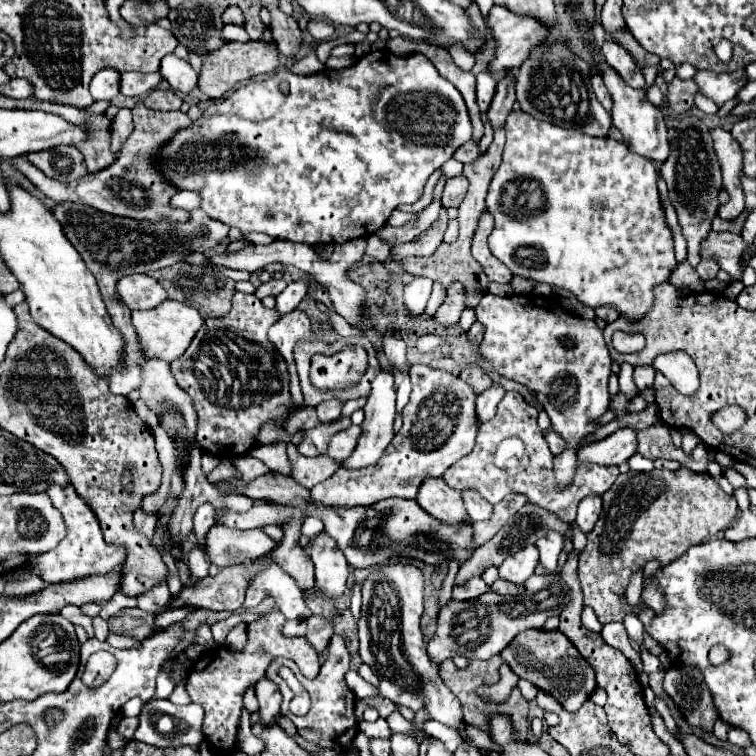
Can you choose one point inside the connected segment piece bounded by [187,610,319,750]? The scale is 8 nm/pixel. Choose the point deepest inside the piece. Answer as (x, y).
(217, 681)

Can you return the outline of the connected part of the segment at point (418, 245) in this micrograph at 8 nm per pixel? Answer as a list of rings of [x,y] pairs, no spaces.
[[[441,208],[439,212],[439,218],[433,222],[433,226],[429,230],[425,230],[419,238],[411,240],[411,242],[405,242],[405,244],[399,244],[391,250],[391,258],[393,260],[403,260],[407,256],[429,256],[437,250],[437,246],[443,242],[443,232],[447,228],[447,212],[445,208]]]

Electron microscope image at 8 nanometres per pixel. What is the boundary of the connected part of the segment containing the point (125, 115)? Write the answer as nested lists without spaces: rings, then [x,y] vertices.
[[[119,108],[117,116],[111,120],[111,128],[109,128],[109,134],[111,134],[111,150],[113,152],[119,152],[123,142],[127,140],[127,136],[131,134],[131,110],[129,108]]]

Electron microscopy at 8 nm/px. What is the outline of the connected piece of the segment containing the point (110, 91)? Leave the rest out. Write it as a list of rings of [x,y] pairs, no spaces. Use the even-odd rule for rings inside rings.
[[[115,68],[99,70],[91,80],[91,96],[93,100],[113,100],[119,94],[121,72]]]

